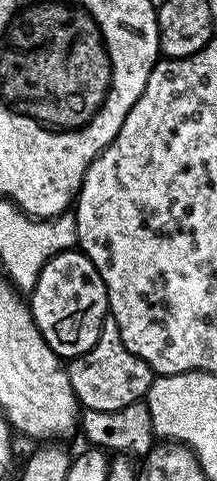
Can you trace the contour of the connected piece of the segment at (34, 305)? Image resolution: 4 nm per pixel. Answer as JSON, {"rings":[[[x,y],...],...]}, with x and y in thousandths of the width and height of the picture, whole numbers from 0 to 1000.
{"rings":[[[369,518],[272,524],[180,565],[180,582],[124,620],[152,669],[244,730],[286,748],[359,744],[438,707],[475,665],[502,653],[502,617],[475,590],[475,574],[419,549],[419,541]]]}

